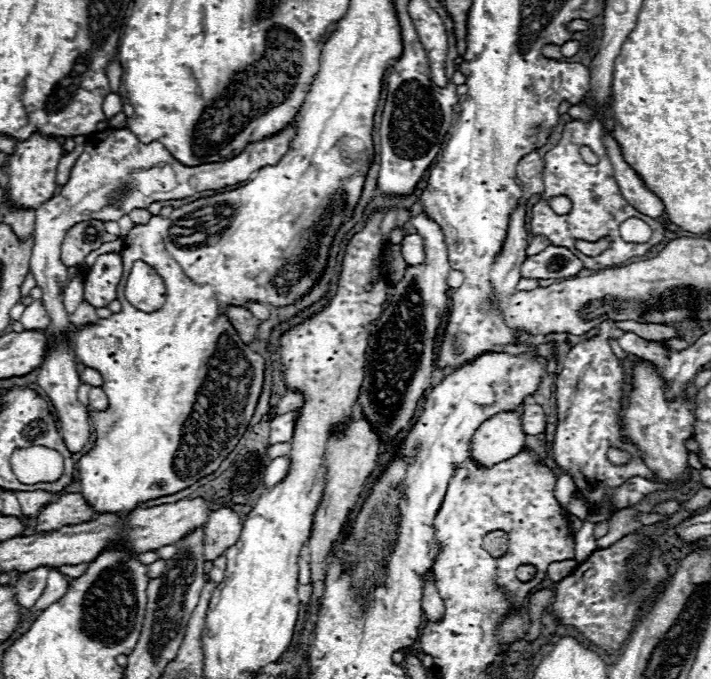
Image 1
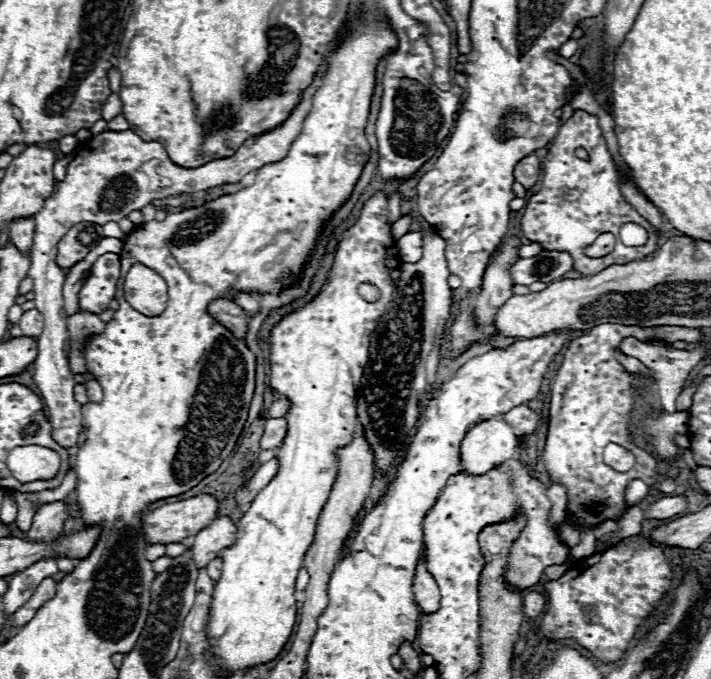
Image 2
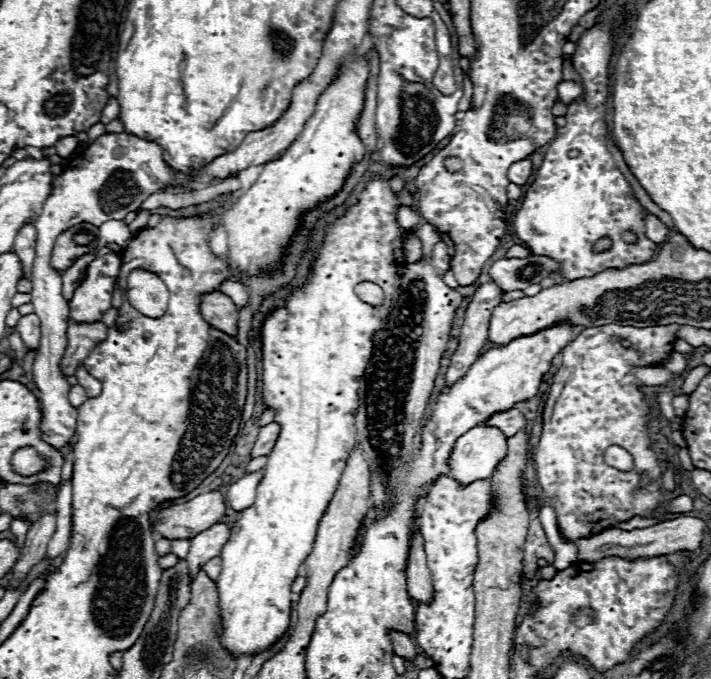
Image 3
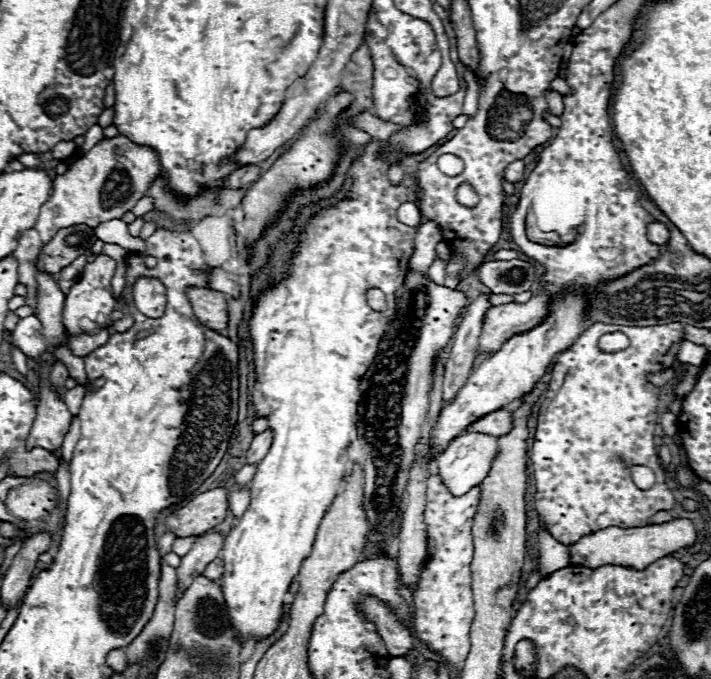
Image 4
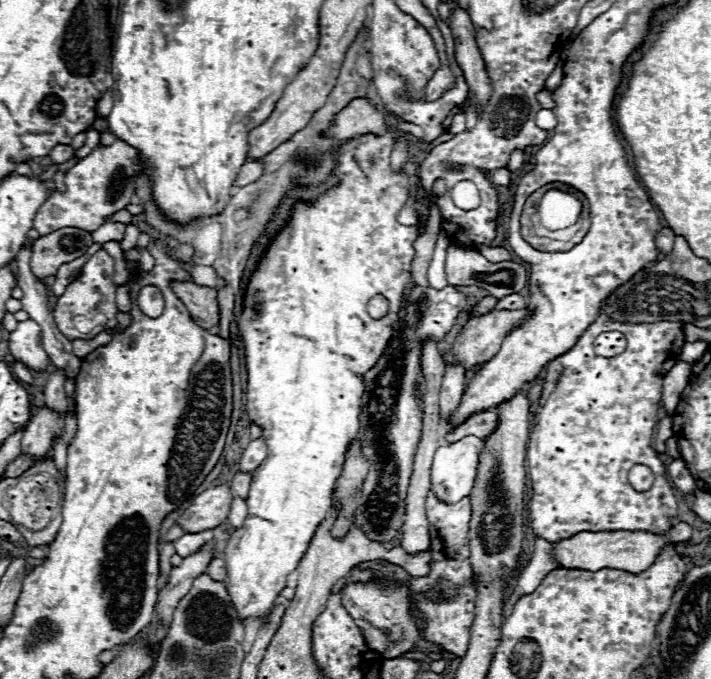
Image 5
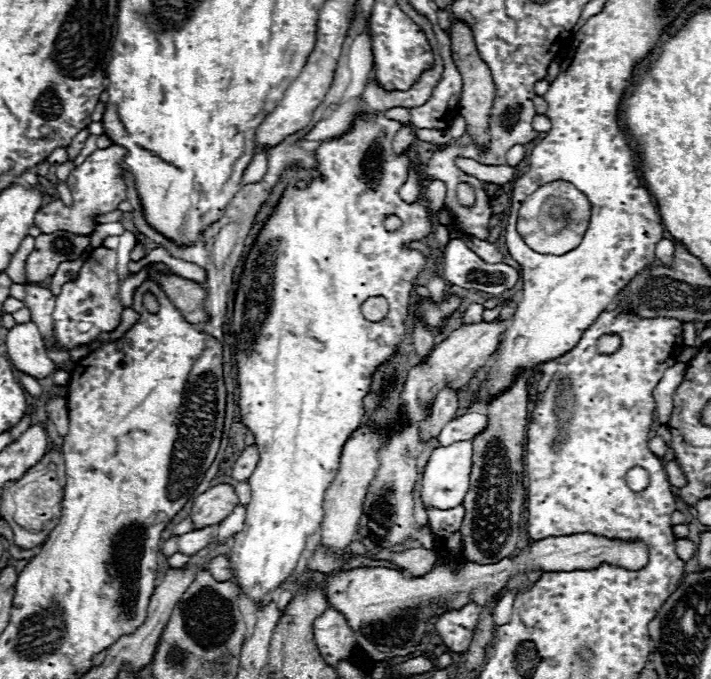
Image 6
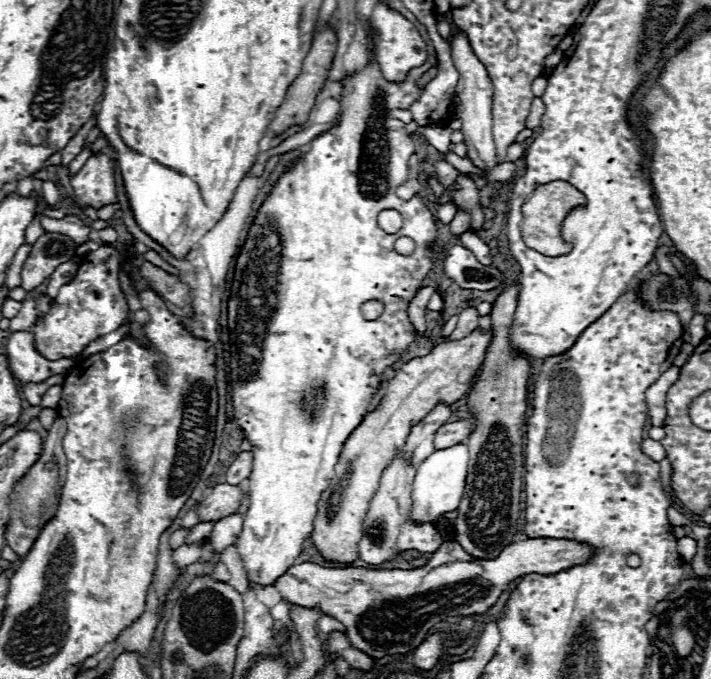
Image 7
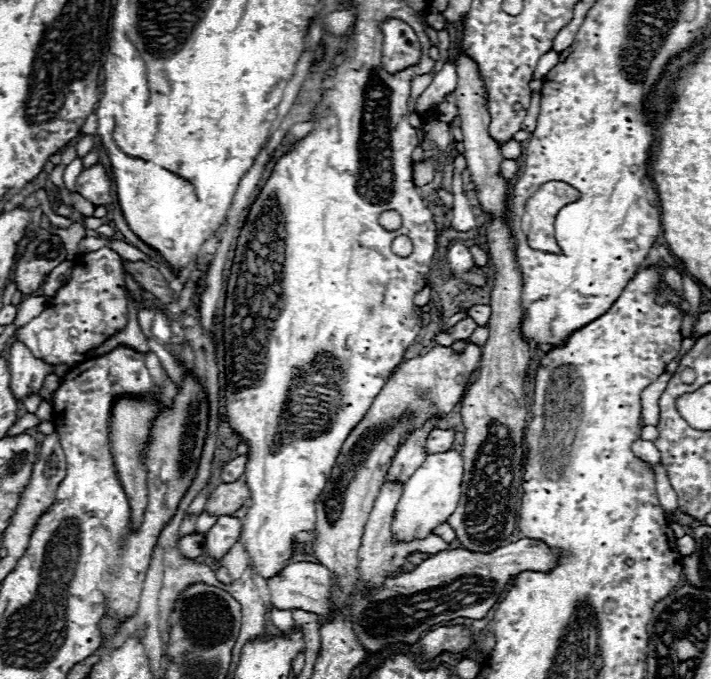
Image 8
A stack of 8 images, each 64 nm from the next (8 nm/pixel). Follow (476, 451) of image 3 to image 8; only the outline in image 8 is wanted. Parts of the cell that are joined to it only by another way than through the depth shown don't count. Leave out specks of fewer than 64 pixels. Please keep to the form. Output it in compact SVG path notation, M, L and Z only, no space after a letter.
M448 450L448 452L430 454L426 462L404 484L404 492L402 492L402 498L400 498L396 516L394 516L394 524L392 524L394 536L402 540L424 538L438 524L446 522L460 500L462 474L464 474L462 452Z

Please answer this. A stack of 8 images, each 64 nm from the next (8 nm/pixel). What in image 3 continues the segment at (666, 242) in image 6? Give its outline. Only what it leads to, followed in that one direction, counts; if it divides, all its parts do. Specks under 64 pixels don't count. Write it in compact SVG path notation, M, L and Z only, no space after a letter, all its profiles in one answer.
M646 212L646 236L656 244L666 242L668 238L668 228L650 212Z

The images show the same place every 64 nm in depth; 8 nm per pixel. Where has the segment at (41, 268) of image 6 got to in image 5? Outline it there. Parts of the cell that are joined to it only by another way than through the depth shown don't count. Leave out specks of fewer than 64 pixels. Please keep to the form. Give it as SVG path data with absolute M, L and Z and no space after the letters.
M60 228L34 242L30 270L38 278L52 276L58 272L62 262L72 262L74 258L86 254L88 246L92 244L92 232L80 228Z

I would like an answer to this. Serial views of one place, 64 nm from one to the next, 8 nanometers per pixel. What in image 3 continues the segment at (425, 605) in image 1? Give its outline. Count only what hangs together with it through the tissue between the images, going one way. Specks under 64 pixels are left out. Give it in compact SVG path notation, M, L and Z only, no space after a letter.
M416 528L412 536L412 546L410 546L410 556L408 556L408 592L416 602L430 604L434 600L434 586L432 578L426 566L426 552L424 552L424 540L420 536L420 530Z

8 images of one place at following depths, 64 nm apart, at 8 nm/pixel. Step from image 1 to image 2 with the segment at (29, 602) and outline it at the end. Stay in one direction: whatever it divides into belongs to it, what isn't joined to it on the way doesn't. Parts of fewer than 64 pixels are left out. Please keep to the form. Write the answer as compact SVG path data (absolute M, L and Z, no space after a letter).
M53 558L40 560L34 566L30 566L28 570L24 570L24 572L16 572L16 576L8 584L8 592L4 594L6 614L14 614L14 610L24 606L30 600L30 596L34 594L34 590L38 588L38 584L44 578L58 572L59 569Z

